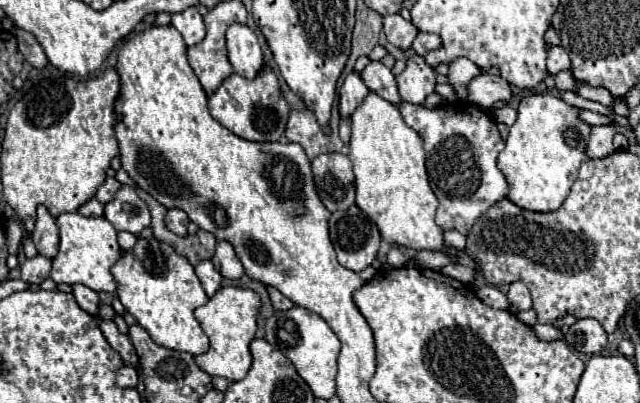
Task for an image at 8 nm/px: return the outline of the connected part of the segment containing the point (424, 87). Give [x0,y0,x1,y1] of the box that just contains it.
[397,55,435,103]

